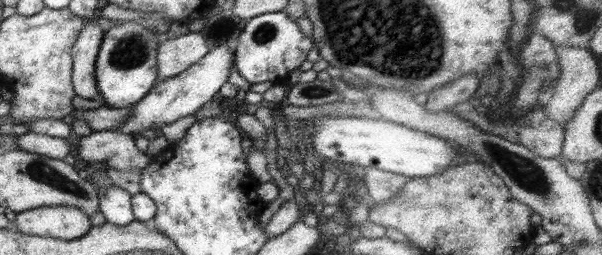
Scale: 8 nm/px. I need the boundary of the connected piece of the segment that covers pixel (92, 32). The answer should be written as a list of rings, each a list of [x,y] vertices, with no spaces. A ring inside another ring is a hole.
[[[85,22],[70,49],[72,90],[74,95],[83,99],[95,100],[99,97],[94,76],[94,61],[103,32],[103,29],[96,24]]]

